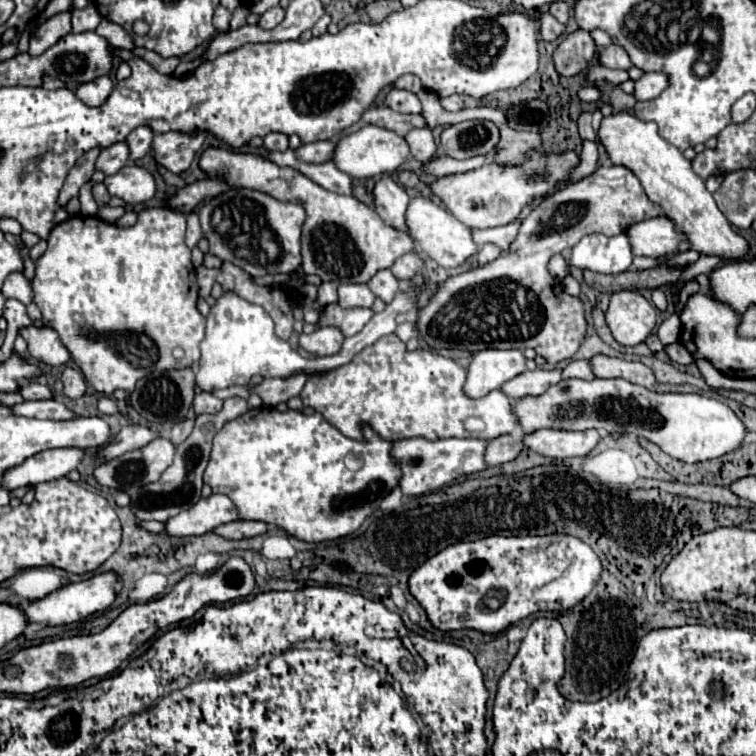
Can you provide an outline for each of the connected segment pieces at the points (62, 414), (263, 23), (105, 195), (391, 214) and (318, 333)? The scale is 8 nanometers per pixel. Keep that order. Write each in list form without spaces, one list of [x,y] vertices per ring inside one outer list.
[[[54,399],[46,401],[22,401],[18,405],[12,405],[14,415],[20,417],[36,417],[36,419],[52,419],[52,421],[64,421],[72,419],[74,413],[64,405]]]
[[[272,7],[272,9],[268,9],[268,11],[260,17],[258,27],[262,27],[262,29],[274,29],[282,19],[284,19],[284,9],[282,9],[282,7]]]
[[[94,183],[92,185],[92,195],[94,195],[94,199],[96,199],[96,203],[102,207],[102,205],[108,205],[108,201],[110,201],[110,193],[106,191],[106,187],[104,187],[104,183]]]
[[[386,175],[386,177],[376,181],[374,199],[376,199],[376,211],[382,217],[382,221],[388,227],[394,227],[398,231],[406,231],[408,233],[406,207],[410,203],[410,197],[404,191],[404,187],[396,185],[396,181]]]
[[[318,327],[310,335],[306,335],[306,333],[300,335],[300,347],[318,357],[338,353],[342,347],[342,341],[344,341],[344,335],[336,327]]]

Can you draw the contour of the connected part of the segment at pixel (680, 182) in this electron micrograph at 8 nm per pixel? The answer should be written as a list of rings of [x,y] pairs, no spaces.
[[[628,111],[612,113],[602,117],[598,139],[604,145],[612,165],[628,167],[640,179],[648,199],[662,207],[662,215],[666,215],[674,227],[686,235],[692,249],[722,259],[738,259],[748,255],[750,243],[732,229],[714,197],[708,193],[704,181],[692,171],[690,161],[658,135],[658,127],[654,127],[654,123],[640,121]]]

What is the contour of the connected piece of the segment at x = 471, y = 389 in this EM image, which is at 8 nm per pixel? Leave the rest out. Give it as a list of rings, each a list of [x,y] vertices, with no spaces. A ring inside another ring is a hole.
[[[486,349],[478,351],[468,365],[466,395],[484,397],[492,389],[500,389],[508,379],[526,371],[526,357],[518,349]]]

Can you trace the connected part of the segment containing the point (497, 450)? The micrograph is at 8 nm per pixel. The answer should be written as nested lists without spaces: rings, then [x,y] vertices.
[[[502,435],[488,441],[486,447],[486,465],[502,465],[512,461],[522,451],[522,441],[514,439],[512,435]]]

